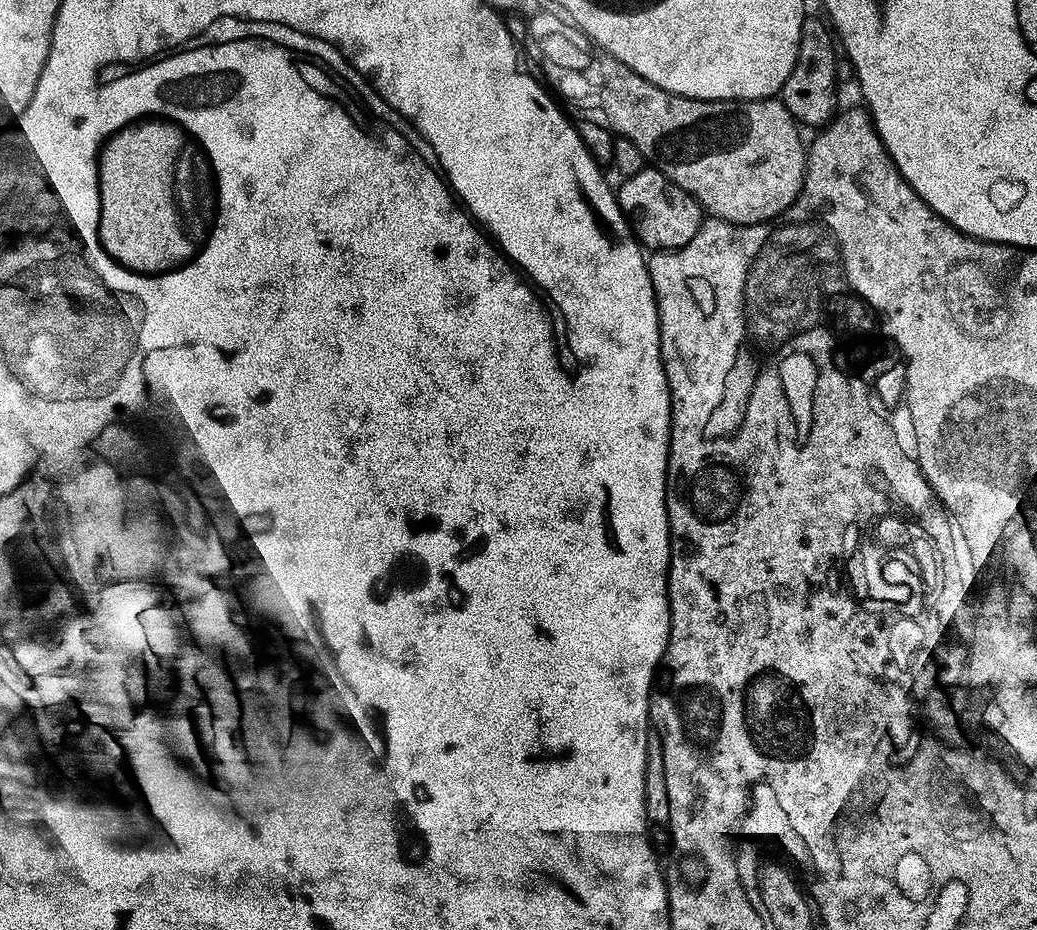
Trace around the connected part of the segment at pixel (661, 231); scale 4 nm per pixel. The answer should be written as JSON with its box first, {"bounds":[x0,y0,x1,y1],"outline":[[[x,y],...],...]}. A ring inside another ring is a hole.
{"bounds":[615,166,702,250],"outline":[[[645,166],[638,174],[621,179],[615,189],[616,200],[628,219],[632,235],[648,250],[671,250],[686,246],[694,234],[698,234],[702,223],[700,203],[682,186],[670,182],[666,174],[656,168]]]}

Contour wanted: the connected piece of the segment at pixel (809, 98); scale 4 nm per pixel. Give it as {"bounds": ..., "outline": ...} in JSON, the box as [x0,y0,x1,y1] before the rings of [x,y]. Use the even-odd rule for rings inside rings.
{"bounds":[778,15,838,126],"outline":[[[809,15],[805,19],[794,70],[790,70],[790,78],[786,78],[786,82],[780,87],[778,93],[779,99],[784,101],[786,110],[790,110],[794,119],[804,126],[827,124],[838,108],[836,105],[836,52],[838,56],[838,48],[834,43],[834,36],[829,25],[819,15],[817,16]]]}

